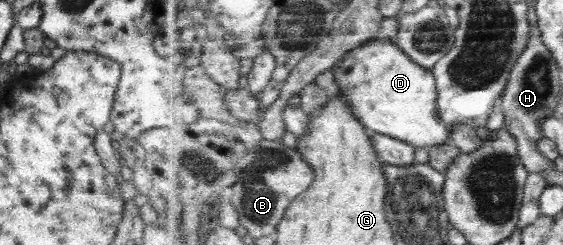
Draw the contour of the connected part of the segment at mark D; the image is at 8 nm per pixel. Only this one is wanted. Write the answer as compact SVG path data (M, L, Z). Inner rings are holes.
M381 37L371 39L366 45L346 54L346 58L336 64L331 72L335 79L334 86L340 87L340 93L350 102L358 121L368 131L395 137L404 143L425 149L434 145L444 146L447 139L451 137L449 126L442 121L441 115L438 113L437 78L434 77L431 70L414 62L414 59L410 58L402 47L396 46L392 39Z

